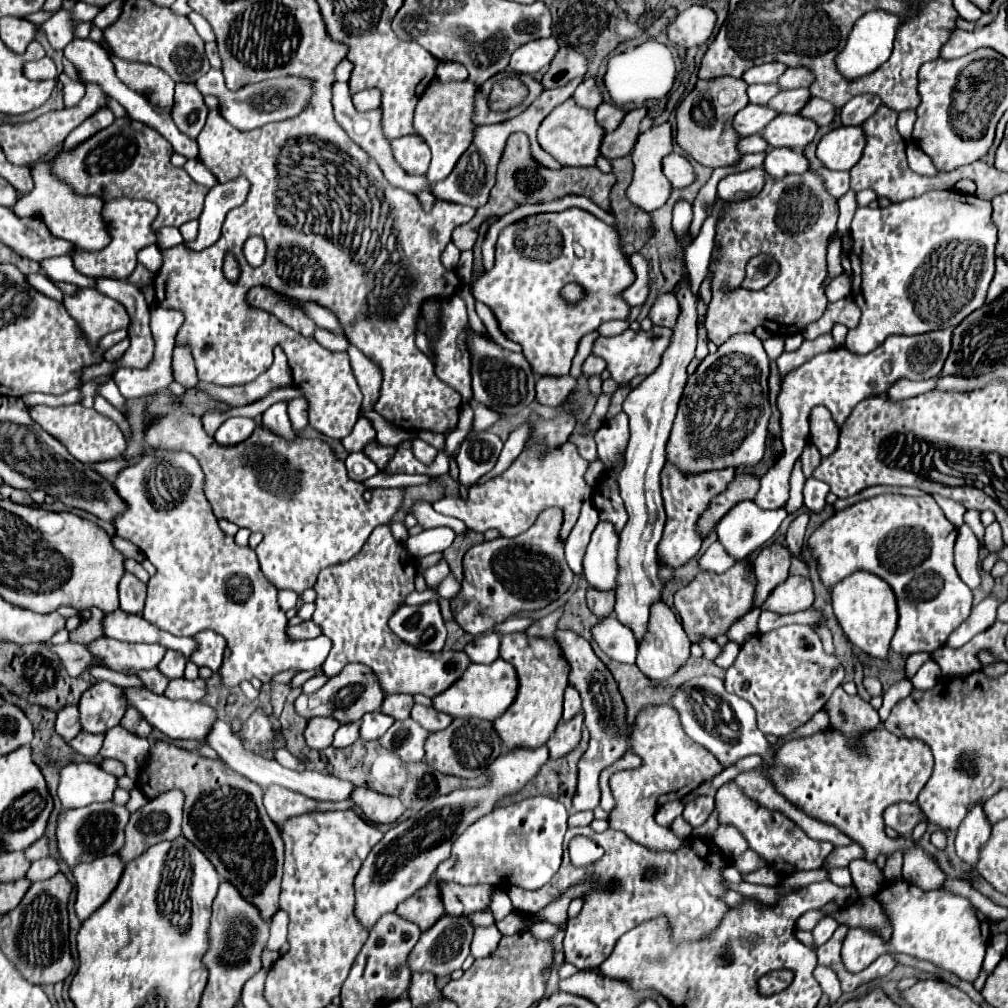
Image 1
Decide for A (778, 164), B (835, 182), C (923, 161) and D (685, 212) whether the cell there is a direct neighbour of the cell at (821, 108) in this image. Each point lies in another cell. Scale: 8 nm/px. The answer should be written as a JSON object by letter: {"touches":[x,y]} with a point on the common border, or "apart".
{"A":"apart","B":"apart","C":"apart","D":"apart"}

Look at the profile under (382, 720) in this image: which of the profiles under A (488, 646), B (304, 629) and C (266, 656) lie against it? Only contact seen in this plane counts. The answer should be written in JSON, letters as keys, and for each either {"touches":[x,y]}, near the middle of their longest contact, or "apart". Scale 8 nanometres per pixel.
{"A":"apart","B":"apart","C":"apart"}

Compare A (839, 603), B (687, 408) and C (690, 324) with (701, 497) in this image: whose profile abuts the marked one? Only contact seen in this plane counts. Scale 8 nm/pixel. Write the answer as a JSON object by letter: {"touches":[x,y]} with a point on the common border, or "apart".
{"A":"apart","B":{"touches":[697,471]},"C":{"touches":[663,509]}}

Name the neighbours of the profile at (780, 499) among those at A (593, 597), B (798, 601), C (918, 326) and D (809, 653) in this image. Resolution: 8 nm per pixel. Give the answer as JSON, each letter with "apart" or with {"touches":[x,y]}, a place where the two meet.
{"A":"apart","B":"apart","C":{"touches":[892,335]},"D":"apart"}

